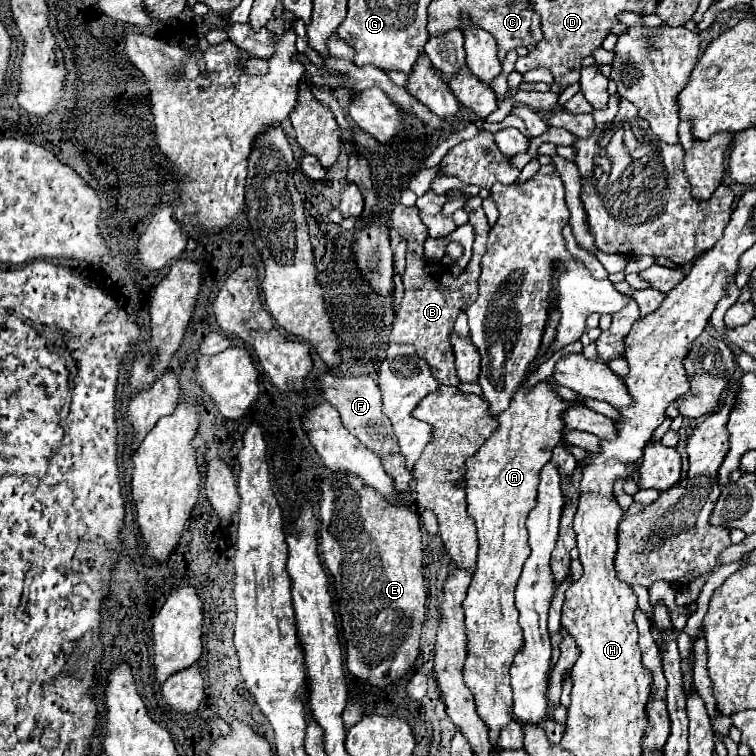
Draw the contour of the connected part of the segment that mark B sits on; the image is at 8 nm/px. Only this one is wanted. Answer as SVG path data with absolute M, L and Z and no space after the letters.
M450 190L446 194L448 194L448 200L466 198L464 210L468 212L470 224L474 226L474 234L476 234L472 260L462 270L462 274L454 276L448 266L440 264L438 260L426 258L424 242L428 238L428 228L420 220L420 210L416 210L416 206L396 204L396 208L392 210L392 226L408 242L408 254L406 254L406 272L402 276L404 296L402 296L402 302L400 302L398 310L396 310L396 320L392 324L390 338L396 344L414 346L418 356L422 356L430 364L430 368L432 368L434 376L440 380L440 384L458 386L460 380L458 380L456 368L454 368L454 352L452 352L452 344L450 344L450 332L454 328L454 320L458 318L458 314L462 310L466 310L478 296L480 260L482 260L482 256L486 252L486 238L488 238L490 224L486 220L484 210L482 210L482 198L480 196L466 196L460 190Z

